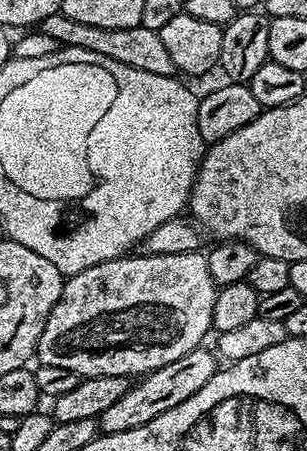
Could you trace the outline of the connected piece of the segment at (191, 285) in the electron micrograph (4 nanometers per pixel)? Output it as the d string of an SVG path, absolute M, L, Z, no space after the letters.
M203 252L132 256L98 263L65 280L62 295L58 303L54 303L46 319L46 327L42 327L42 335L38 339L35 360L39 364L67 367L70 371L78 371L82 379L102 375L136 379L174 363L174 359L182 359L182 355L192 349L201 348L203 341L200 340L213 328L218 292L218 286L210 275L207 256Z

